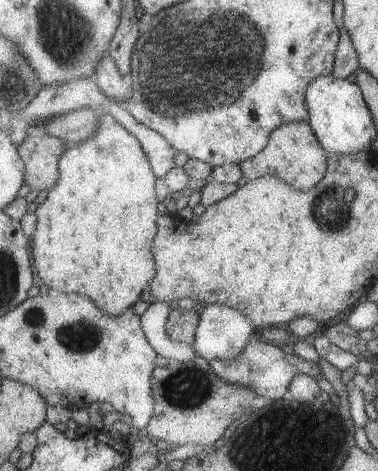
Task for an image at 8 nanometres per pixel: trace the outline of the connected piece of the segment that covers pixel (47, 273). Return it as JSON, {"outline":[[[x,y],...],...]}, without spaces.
{"outline":[[[108,113],[107,115],[101,114],[101,125],[97,133],[90,137],[88,140],[71,146],[69,150],[62,155],[61,179],[58,180],[57,186],[51,189],[48,200],[41,204],[36,209],[37,226],[32,238],[34,239],[34,262],[35,267],[38,269],[40,281],[50,288],[52,292],[60,293],[78,293],[90,297],[106,314],[112,316],[122,316],[129,308],[132,308],[138,300],[142,300],[144,289],[150,286],[151,282],[156,278],[156,260],[154,260],[154,236],[158,232],[157,220],[163,213],[164,204],[158,200],[156,194],[156,178],[158,177],[153,163],[147,152],[141,145],[141,140],[134,136],[123,124],[120,124],[114,115]]]}

